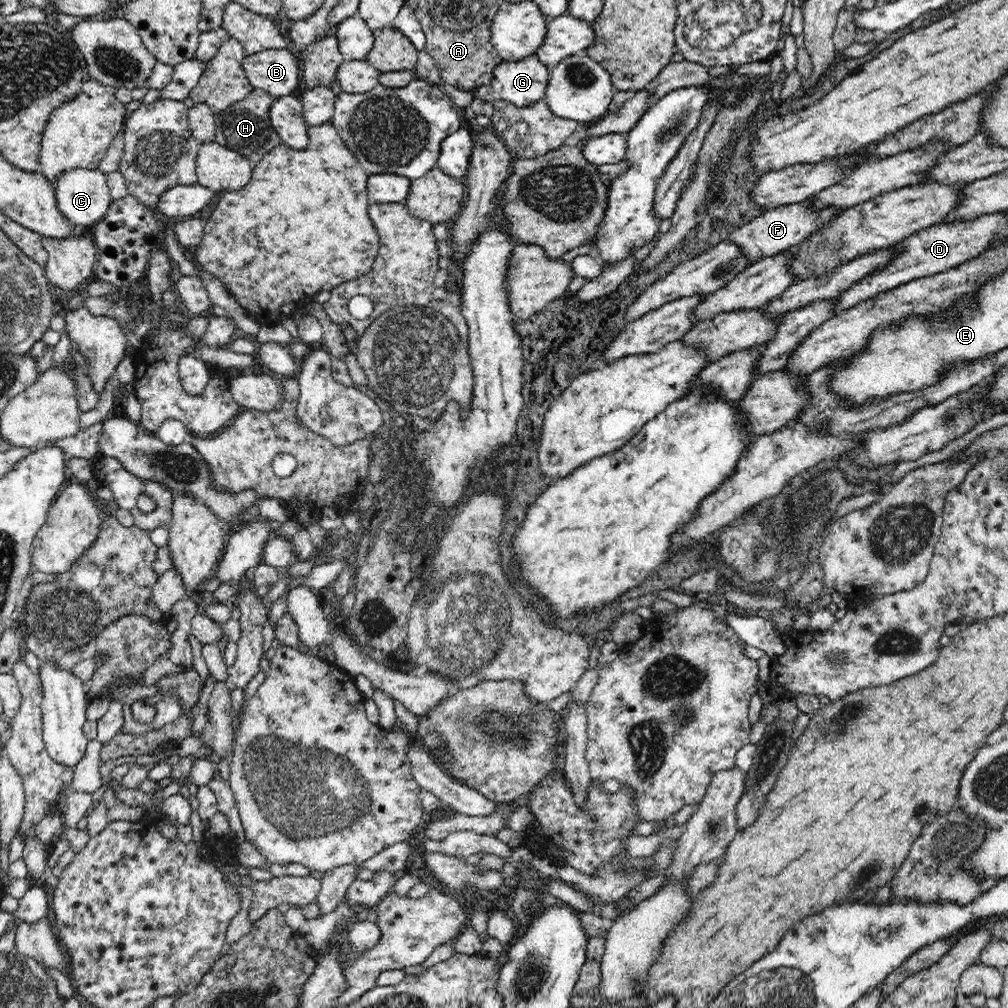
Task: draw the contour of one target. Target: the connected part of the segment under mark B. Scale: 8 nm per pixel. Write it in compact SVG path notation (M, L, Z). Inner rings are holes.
M290 49L265 50L244 60L246 77L254 89L261 89L275 99L290 96L302 88L298 59Z

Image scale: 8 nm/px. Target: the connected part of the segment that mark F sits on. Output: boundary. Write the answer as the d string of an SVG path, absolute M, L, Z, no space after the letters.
M813 198L802 202L802 204L788 204L788 206L780 206L776 210L767 210L748 224L739 226L730 232L726 240L740 247L740 251L744 253L744 258L748 259L748 264L788 251L800 244L802 240L806 240L822 224L828 224L830 220L834 220L841 213L837 210L822 210L822 212L816 213L811 208L812 200Z

